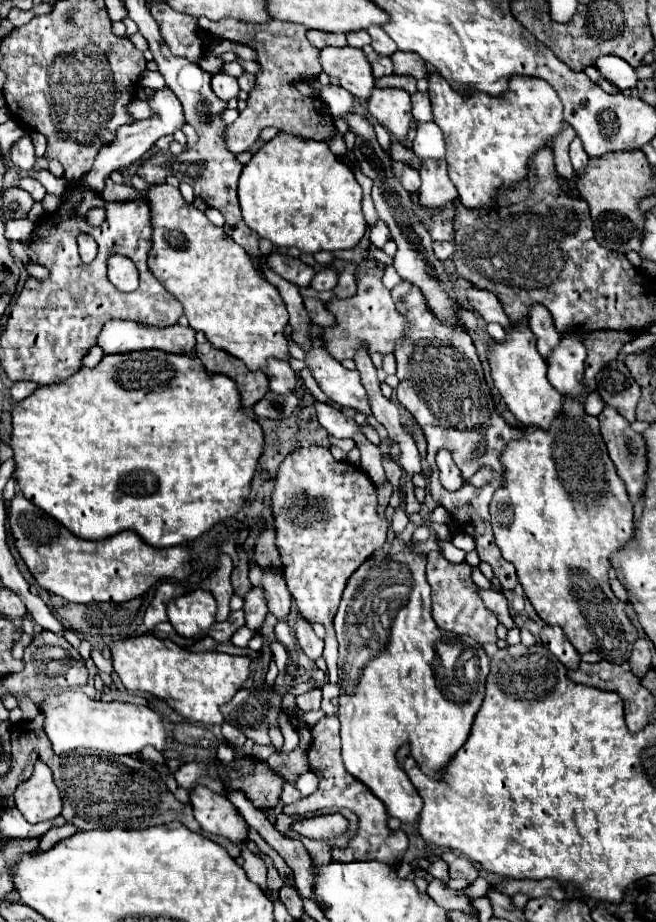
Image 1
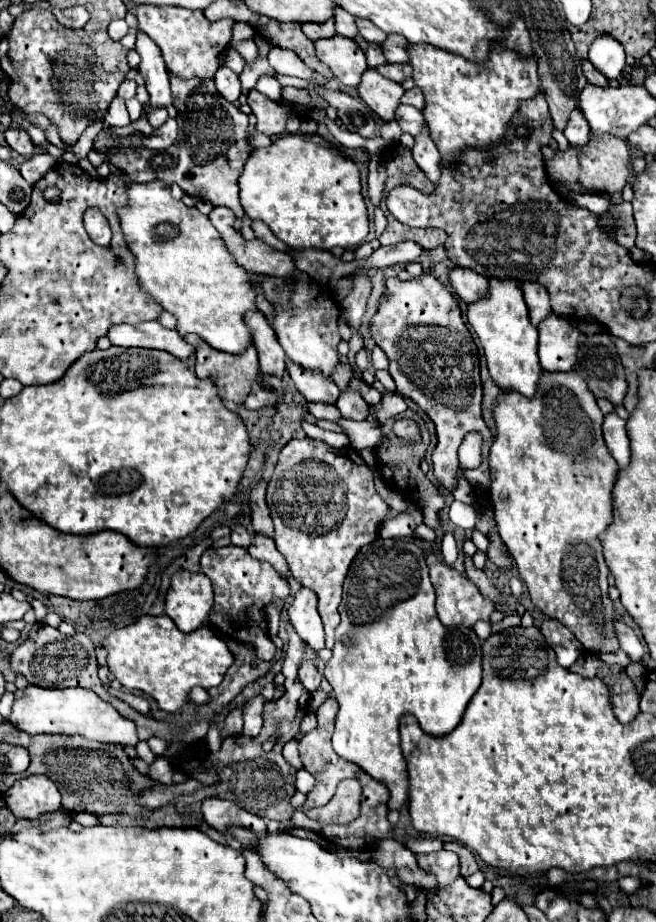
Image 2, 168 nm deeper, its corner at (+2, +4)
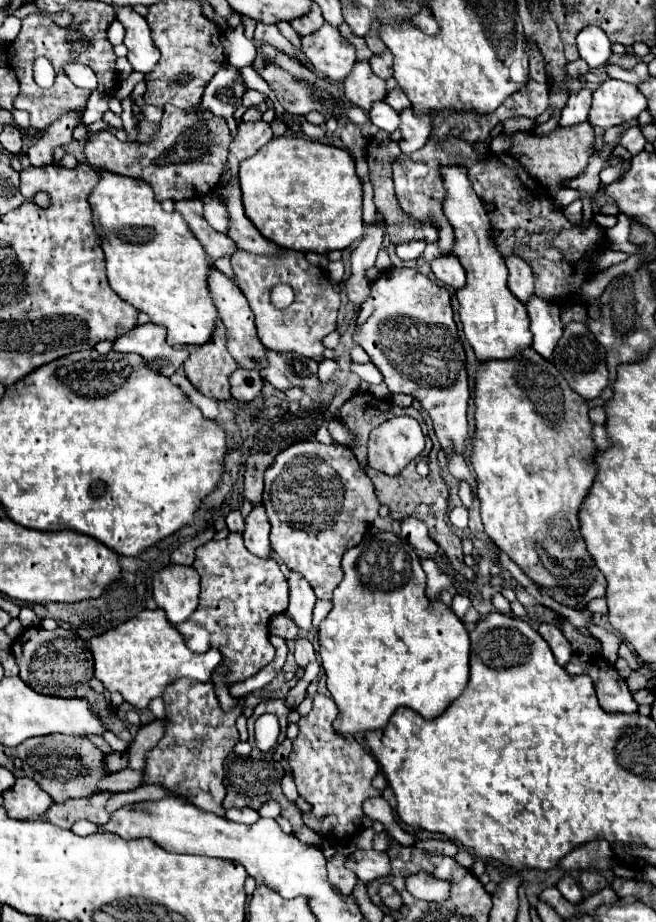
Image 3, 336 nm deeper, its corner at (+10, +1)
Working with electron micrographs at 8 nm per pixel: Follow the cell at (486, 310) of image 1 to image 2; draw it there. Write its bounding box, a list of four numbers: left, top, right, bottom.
[448,267,488,303]

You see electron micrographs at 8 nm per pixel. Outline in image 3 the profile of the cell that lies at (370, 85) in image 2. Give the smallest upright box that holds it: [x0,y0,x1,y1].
[344,62,388,112]

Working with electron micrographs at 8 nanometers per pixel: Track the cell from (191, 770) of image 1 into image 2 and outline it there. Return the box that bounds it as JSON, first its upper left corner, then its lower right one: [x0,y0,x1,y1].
[148,757,174,785]

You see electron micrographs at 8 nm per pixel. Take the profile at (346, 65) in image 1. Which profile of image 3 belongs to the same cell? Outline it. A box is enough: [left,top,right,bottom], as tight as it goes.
[302,24,356,80]

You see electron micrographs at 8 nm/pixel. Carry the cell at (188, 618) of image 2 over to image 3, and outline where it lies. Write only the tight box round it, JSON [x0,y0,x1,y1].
[154,566,200,626]

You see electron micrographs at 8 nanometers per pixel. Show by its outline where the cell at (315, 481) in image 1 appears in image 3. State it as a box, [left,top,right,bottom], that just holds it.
[262,440,380,600]

